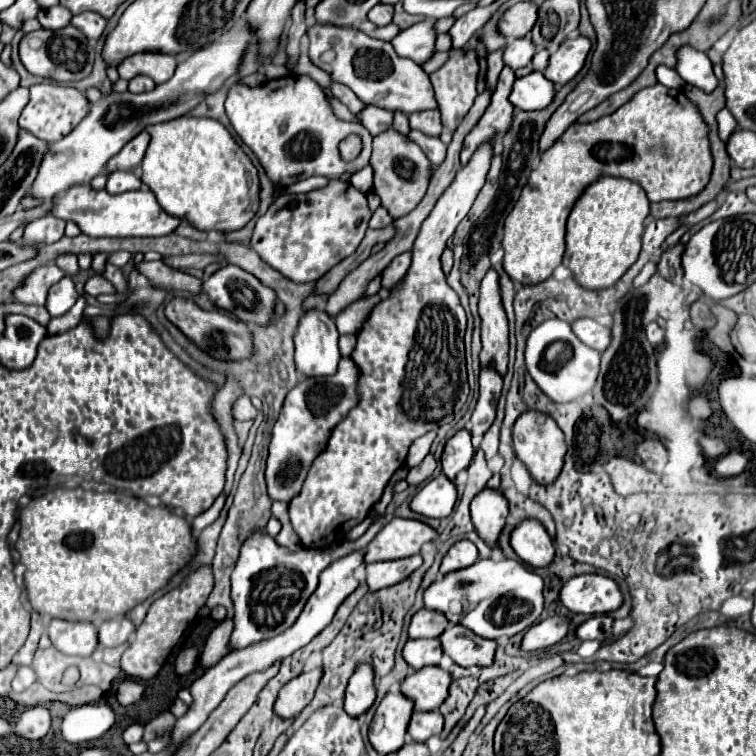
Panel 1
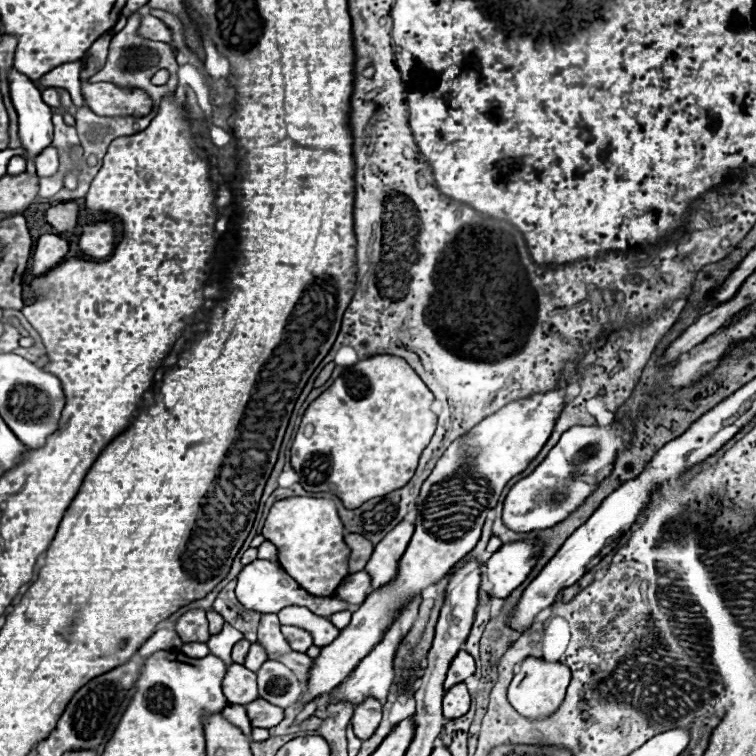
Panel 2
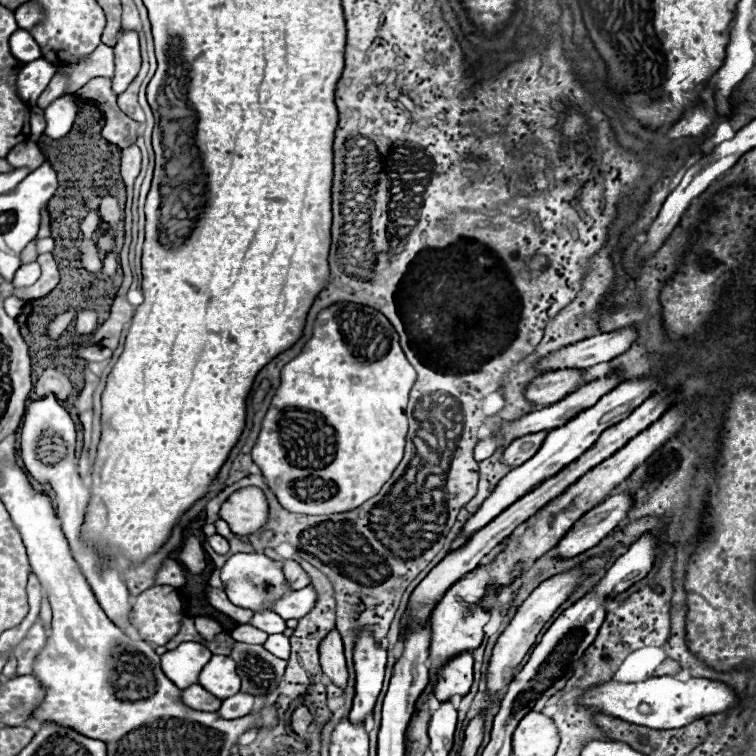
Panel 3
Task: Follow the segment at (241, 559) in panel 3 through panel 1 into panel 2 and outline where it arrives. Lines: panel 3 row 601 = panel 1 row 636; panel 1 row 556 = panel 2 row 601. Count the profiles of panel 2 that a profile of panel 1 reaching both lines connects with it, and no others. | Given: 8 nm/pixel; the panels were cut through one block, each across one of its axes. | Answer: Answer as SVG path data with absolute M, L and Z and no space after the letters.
M254 560L250 564L246 564L240 574L238 574L238 584L236 584L236 598L238 602L248 608L248 610L254 610L254 612L260 612L260 614L276 614L280 612L280 608L288 608L292 604L300 604L300 606L306 606L310 612L314 612L316 616L332 616L336 612L342 612L342 610L348 610L350 606L342 600L334 600L334 598L318 598L318 596L312 596L308 592L304 592L286 572L284 568L278 564L278 562L270 562L270 560Z

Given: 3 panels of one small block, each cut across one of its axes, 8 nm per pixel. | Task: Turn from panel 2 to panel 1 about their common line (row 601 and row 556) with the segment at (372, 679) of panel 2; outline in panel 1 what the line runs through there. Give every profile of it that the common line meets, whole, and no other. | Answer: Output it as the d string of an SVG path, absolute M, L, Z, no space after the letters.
M416 554L412 558L366 564L366 582L368 582L372 592L380 590L380 588L388 588L388 586L408 578L420 566L422 566L422 556L420 554Z

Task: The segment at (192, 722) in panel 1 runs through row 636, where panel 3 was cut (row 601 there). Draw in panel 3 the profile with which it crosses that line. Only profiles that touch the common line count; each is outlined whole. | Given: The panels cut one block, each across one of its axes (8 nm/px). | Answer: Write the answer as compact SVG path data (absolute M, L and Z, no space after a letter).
M306 586L302 590L294 590L288 596L282 596L280 600L276 600L276 604L272 604L272 612L284 616L284 620L300 620L302 616L306 616L316 602L316 592L312 586Z

